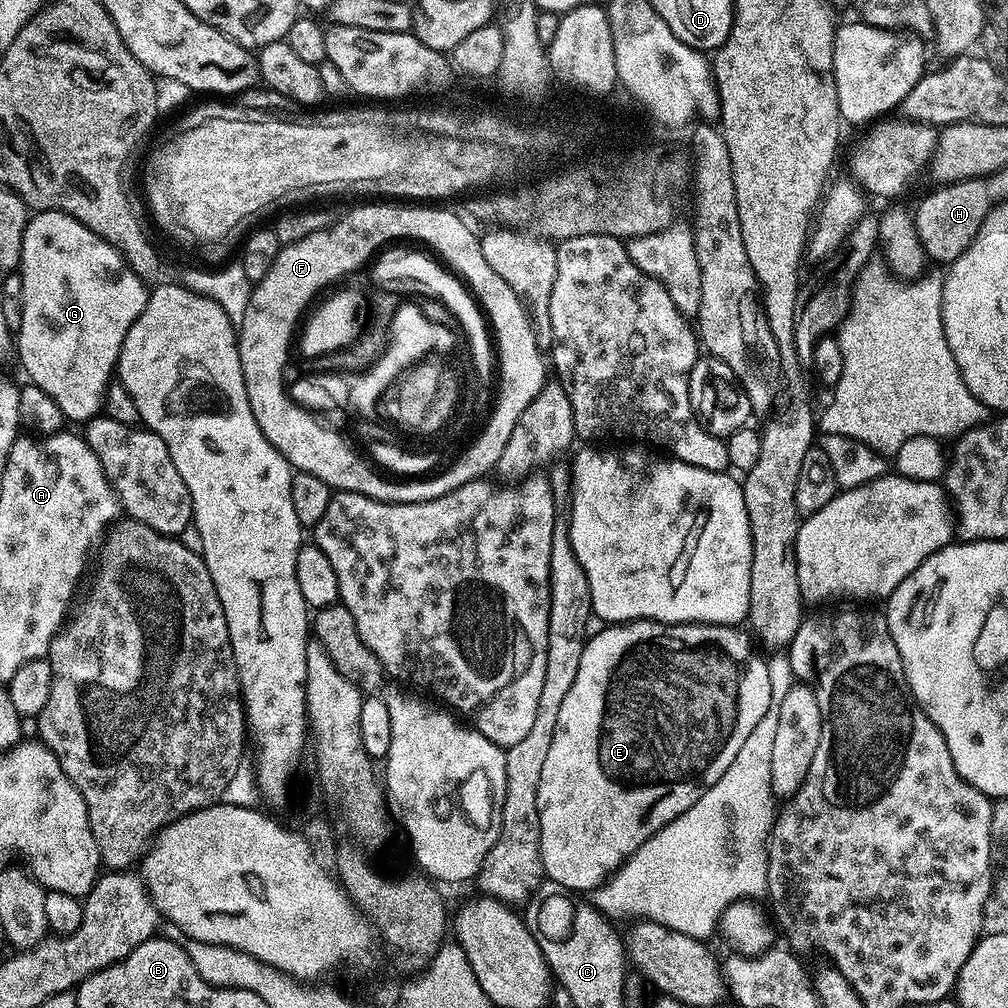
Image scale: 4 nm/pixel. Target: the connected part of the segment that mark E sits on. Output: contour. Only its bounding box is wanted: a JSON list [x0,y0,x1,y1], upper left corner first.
[538,620,772,894]

